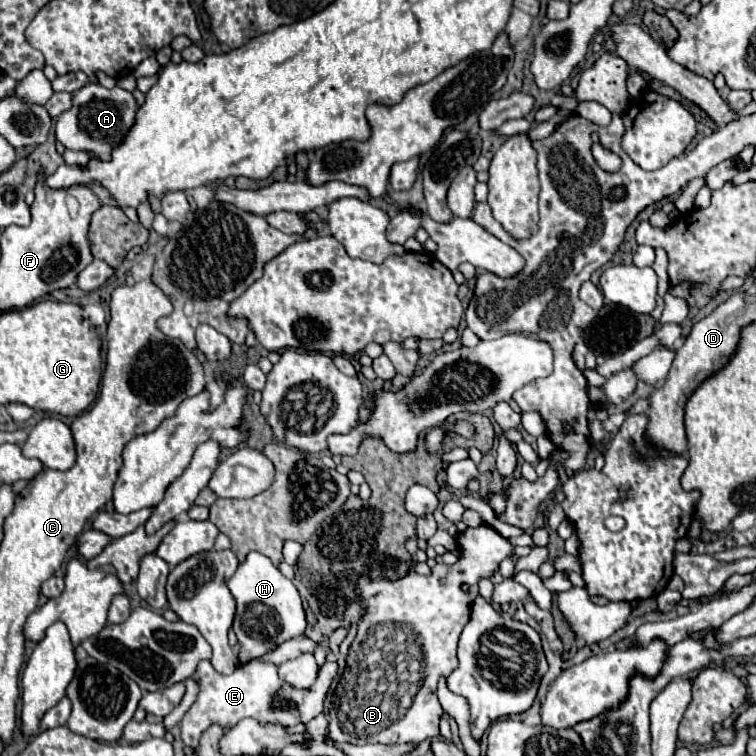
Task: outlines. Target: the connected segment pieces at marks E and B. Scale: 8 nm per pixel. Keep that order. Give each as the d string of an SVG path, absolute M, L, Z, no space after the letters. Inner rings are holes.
M204 660L196 670L196 676L200 678L198 698L180 722L182 740L186 746L198 752L200 736L212 724L218 724L222 728L232 728L242 718L254 718L260 724L278 724L278 726L296 726L300 722L308 724L312 718L316 718L322 712L324 696L332 680L336 678L336 672L338 672L336 662L324 662L318 670L318 678L312 684L312 688L300 690L284 682L278 676L278 668L266 662L250 662L248 666L238 666L230 676L224 676L216 672L208 660Z
M480 524L476 528L466 528L464 532L458 534L456 538L458 542L458 548L460 548L460 556L458 556L458 562L452 564L452 566L446 566L446 564L436 564L432 574L430 576L420 576L420 574L414 574L414 572L408 572L404 578L398 578L398 580L388 580L384 576L378 576L378 578L370 578L368 574L358 574L354 570L348 570L344 572L344 578L348 580L348 584L352 584L354 588L354 594L356 594L356 600L358 604L364 608L364 616L360 618L360 624L358 624L358 634L348 650L348 658L346 658L346 668L344 668L344 674L332 694L332 704L330 704L330 710L328 710L328 716L330 716L330 722L328 722L328 738L332 742L350 742L350 744L356 744L356 746L364 746L364 744L398 744L398 742L422 742L422 740L428 740L428 738L434 738L440 734L440 720L442 716L446 714L436 698L436 686L438 686L438 678L448 678L456 666L458 666L458 658L456 658L456 644L458 644L458 636L462 632L462 628L466 626L468 618L470 618L470 606L474 602L474 598L478 596L478 582L480 578L490 578L494 574L494 570L498 570L500 562L512 554L514 546L504 538L500 536L492 526L488 524ZM440 578L446 578L446 588L440 586ZM462 584L468 584L470 586L470 592L464 594L460 590Z

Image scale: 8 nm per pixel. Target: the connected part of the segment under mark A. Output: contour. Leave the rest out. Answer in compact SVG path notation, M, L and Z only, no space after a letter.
M86 84L72 94L72 108L56 118L56 140L70 150L84 150L102 160L110 158L110 150L118 146L124 134L130 130L136 112L136 100L122 88L104 88L100 84Z

